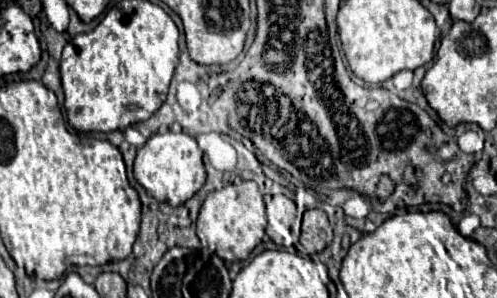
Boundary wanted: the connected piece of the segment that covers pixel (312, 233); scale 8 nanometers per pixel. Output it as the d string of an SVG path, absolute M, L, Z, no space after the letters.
M311 209L303 213L301 235L299 243L304 248L306 255L313 255L323 251L333 239L333 229L329 225L329 219L325 211Z

